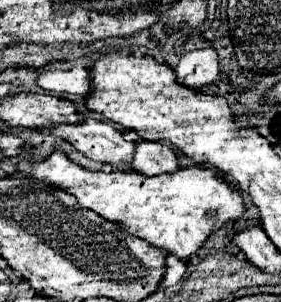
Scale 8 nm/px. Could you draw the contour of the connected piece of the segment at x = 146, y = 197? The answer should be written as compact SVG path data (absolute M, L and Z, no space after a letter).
M57 150L39 164L21 162L19 172L63 188L73 194L83 208L97 212L105 220L121 224L129 234L155 248L169 250L169 254L175 254L181 260L187 260L215 230L223 228L227 222L239 220L245 212L239 190L225 182L213 168L193 166L153 178L145 178L133 170L113 170L109 174L89 172Z

